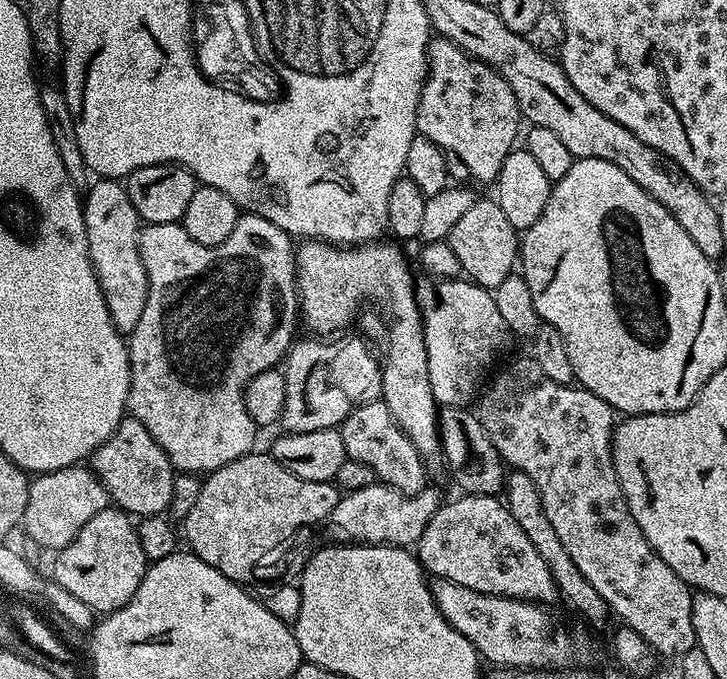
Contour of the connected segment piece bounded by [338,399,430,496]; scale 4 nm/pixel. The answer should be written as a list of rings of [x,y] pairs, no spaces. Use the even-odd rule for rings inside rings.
[[[383,399],[368,400],[358,405],[338,431],[344,443],[344,455],[349,460],[366,462],[370,470],[374,470],[377,481],[396,488],[399,492],[405,492],[413,496],[429,487],[426,461],[418,454],[414,442],[398,426],[398,422],[390,414],[390,410],[384,404]]]

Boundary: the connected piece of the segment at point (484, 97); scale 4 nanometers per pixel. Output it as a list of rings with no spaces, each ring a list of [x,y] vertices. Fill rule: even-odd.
[[[436,38],[429,43],[428,76],[416,111],[416,131],[444,152],[453,177],[469,176],[473,185],[491,185],[502,162],[517,147],[520,124],[514,90],[489,64],[467,56],[449,40]]]

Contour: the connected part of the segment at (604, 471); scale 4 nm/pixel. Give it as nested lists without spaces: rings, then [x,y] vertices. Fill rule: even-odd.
[[[531,358],[514,361],[505,372],[498,373],[496,381],[488,389],[486,388],[483,389],[478,400],[478,405],[480,404],[478,415],[486,434],[490,434],[490,442],[494,442],[494,446],[500,451],[500,456],[509,469],[525,472],[530,474],[530,478],[534,478],[534,486],[538,486],[538,494],[542,498],[542,510],[546,510],[546,518],[550,518],[550,526],[554,526],[554,531],[558,533],[562,546],[566,546],[566,554],[570,554],[570,558],[574,558],[574,566],[578,566],[578,570],[582,570],[582,578],[586,578],[586,582],[590,582],[590,586],[594,586],[594,590],[598,590],[598,594],[602,594],[609,609],[615,615],[617,612],[624,619],[621,621],[627,627],[633,628],[651,646],[653,653],[659,654],[661,657],[664,655],[673,656],[673,658],[679,658],[686,654],[688,650],[697,645],[694,618],[692,617],[694,592],[682,578],[678,578],[678,574],[674,574],[674,570],[670,570],[670,566],[666,566],[666,562],[662,562],[662,558],[658,558],[658,554],[652,549],[650,542],[646,542],[642,530],[638,530],[638,522],[634,522],[634,518],[626,506],[626,498],[622,494],[622,486],[618,482],[618,474],[614,470],[614,458],[612,457],[613,408],[606,402],[602,402],[602,398],[598,398],[598,394],[594,394],[590,390],[572,384],[559,384],[551,378],[546,378],[546,374],[542,374],[542,366],[538,366],[538,362]]]

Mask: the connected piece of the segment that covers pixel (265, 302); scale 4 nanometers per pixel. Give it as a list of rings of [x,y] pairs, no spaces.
[[[251,214],[241,215],[234,226],[230,238],[218,246],[202,246],[186,234],[183,223],[178,224],[144,224],[140,229],[140,257],[142,266],[146,266],[146,278],[148,279],[148,297],[146,298],[146,310],[142,310],[142,318],[138,318],[138,326],[127,337],[128,357],[130,358],[130,394],[128,395],[127,411],[166,450],[166,458],[170,458],[173,469],[177,473],[194,472],[207,474],[217,472],[226,462],[234,462],[234,458],[242,458],[247,452],[257,447],[256,432],[258,426],[250,418],[244,401],[246,386],[258,374],[262,374],[268,368],[276,368],[287,357],[289,348],[294,343],[298,328],[298,293],[296,290],[296,254],[294,251],[293,237],[289,236],[274,222],[270,222],[261,216]]]

